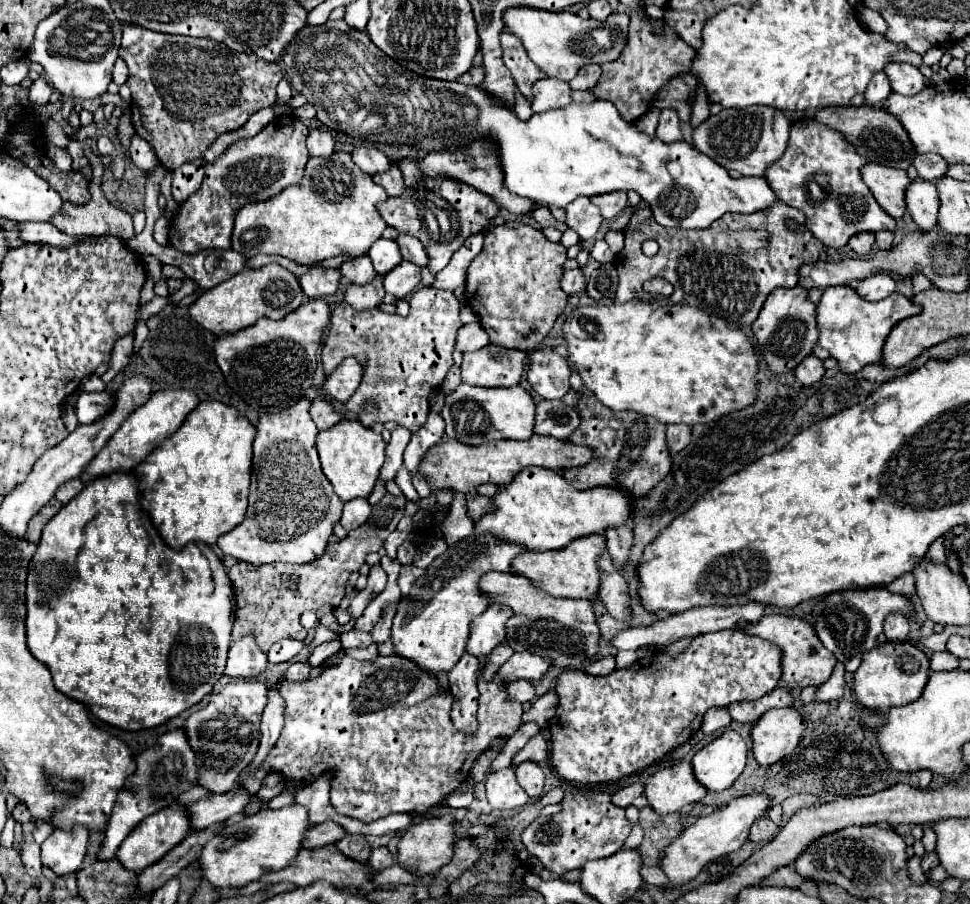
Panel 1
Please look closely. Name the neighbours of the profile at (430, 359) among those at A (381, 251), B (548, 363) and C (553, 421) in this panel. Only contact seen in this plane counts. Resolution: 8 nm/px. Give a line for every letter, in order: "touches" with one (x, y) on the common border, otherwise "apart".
A: apart
B: apart
C: apart

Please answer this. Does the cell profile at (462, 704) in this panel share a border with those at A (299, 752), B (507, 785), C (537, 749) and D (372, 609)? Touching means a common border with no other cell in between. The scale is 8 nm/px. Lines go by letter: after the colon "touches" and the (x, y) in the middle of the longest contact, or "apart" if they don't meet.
A: touches (477, 710)
B: apart
C: apart
D: apart

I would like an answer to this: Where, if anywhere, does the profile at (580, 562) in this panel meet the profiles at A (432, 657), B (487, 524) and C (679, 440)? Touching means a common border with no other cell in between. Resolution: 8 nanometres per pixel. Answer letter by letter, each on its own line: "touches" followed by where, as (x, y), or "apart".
A: touches (513, 558)
B: touches (565, 546)
C: apart

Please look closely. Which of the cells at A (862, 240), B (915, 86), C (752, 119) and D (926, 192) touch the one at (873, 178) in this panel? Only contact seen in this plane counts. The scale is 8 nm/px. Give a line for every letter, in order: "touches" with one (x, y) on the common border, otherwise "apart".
A: apart
B: apart
C: apart
D: touches (905, 196)

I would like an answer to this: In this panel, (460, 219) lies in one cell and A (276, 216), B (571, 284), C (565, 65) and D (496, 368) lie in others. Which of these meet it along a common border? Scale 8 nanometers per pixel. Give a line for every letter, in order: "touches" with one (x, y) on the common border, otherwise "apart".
A: touches (380, 213)
B: apart
C: apart
D: apart

